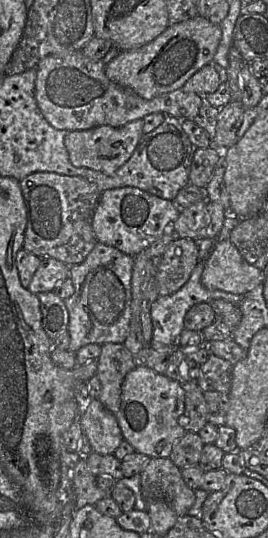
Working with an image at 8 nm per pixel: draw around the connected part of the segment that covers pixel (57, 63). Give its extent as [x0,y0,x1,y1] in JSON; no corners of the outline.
[35,50,204,130]

